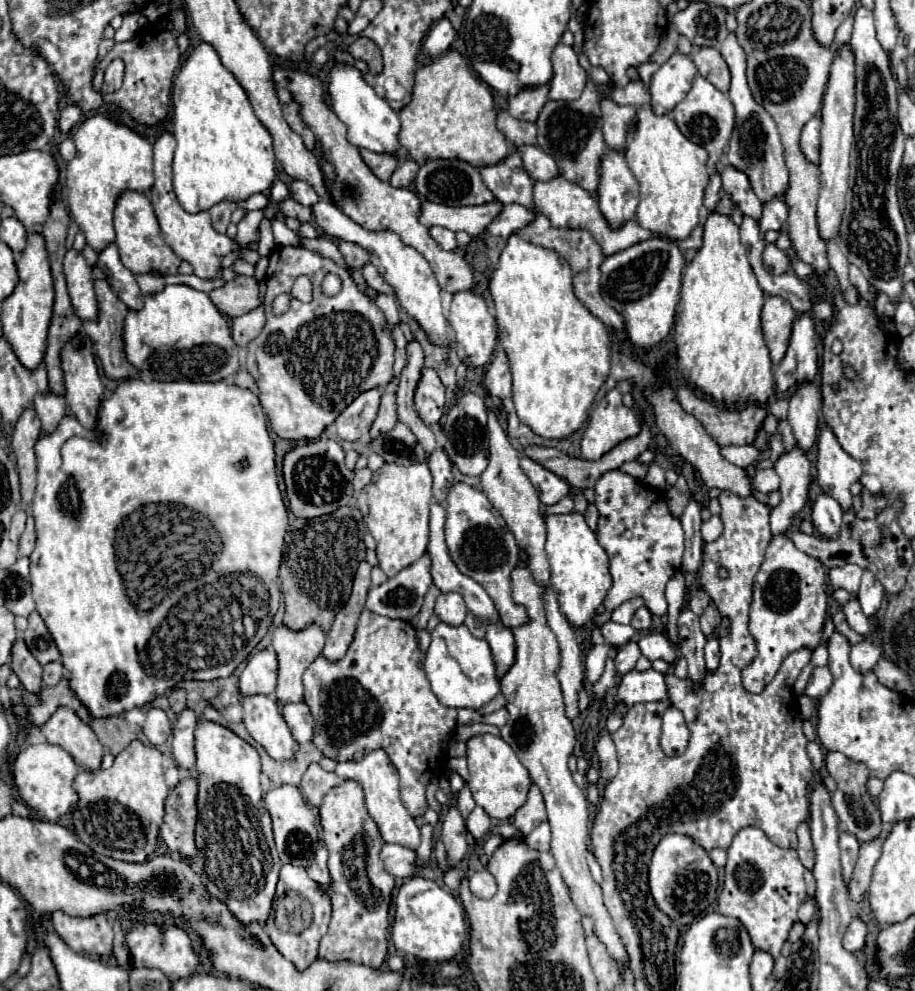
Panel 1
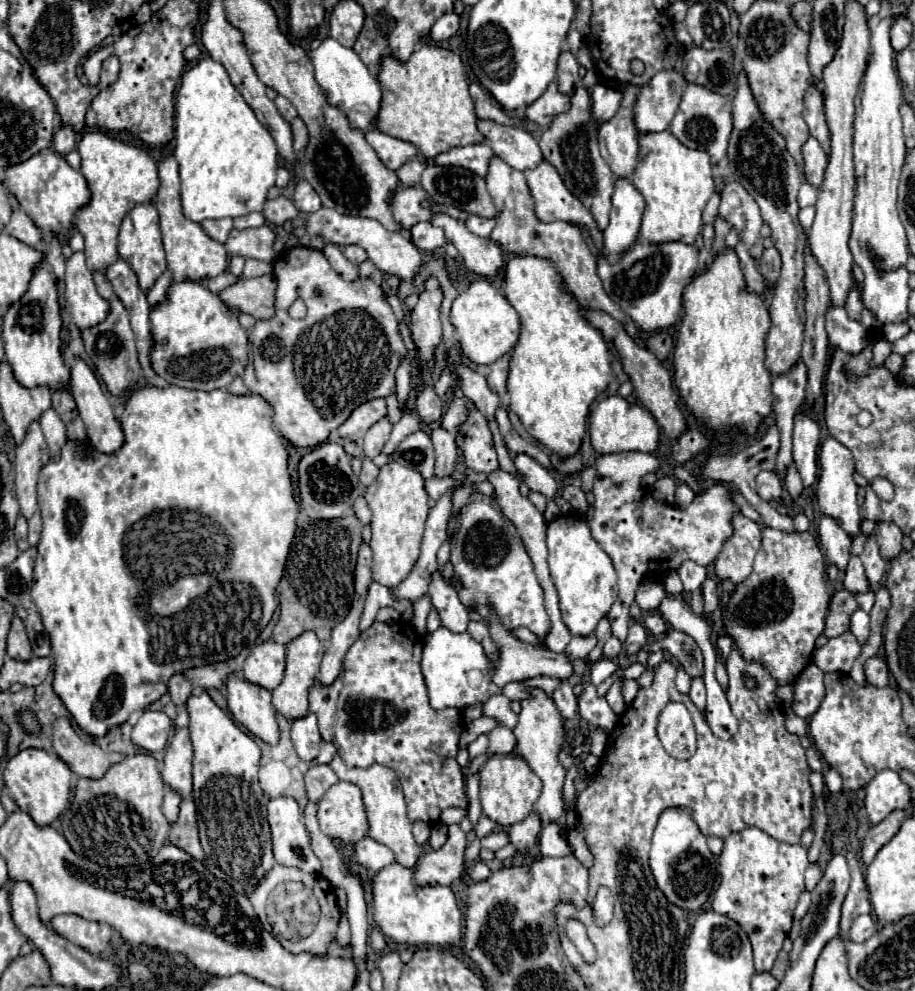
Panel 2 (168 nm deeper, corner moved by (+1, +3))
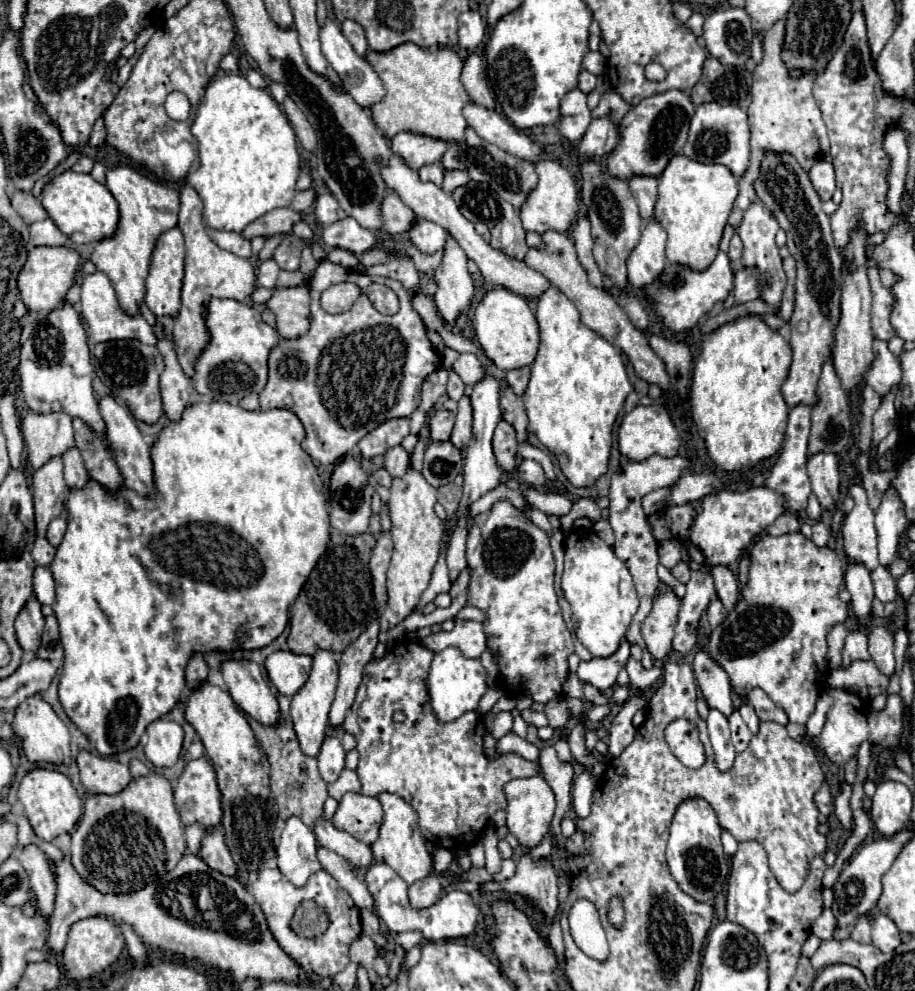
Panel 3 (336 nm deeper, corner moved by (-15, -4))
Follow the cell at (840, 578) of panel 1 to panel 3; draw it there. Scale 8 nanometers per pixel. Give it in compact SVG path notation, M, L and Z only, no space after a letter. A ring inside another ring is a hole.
M878 566L872 570L872 584L876 598L880 602L892 602L896 598L896 580L890 576L890 572L884 566Z

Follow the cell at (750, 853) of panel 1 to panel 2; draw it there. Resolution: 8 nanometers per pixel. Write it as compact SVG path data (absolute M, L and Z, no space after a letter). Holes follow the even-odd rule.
M748 827L730 833L724 839L720 855L720 887L714 893L712 909L734 919L750 937L754 949L756 973L772 971L778 951L792 927L792 913L804 891L804 871L808 851L802 845L790 845L768 837L762 829Z

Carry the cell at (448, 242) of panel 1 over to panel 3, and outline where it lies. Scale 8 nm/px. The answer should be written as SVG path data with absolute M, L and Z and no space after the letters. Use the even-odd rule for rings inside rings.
M418 220L412 226L412 232L408 232L408 234L410 234L412 244L424 254L434 254L434 252L442 250L448 240L448 232L428 220Z

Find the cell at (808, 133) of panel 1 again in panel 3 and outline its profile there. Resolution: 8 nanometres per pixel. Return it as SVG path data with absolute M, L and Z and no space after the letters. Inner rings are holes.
M818 160L808 174L810 174L810 180L812 180L816 192L820 194L820 198L822 200L830 200L832 198L832 192L836 190L832 164L826 162L826 160Z

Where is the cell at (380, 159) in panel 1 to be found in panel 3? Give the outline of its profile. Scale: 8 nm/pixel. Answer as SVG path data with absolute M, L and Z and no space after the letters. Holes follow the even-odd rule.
M400 132L392 138L390 148L396 156L404 160L404 164L412 170L420 170L426 164L440 162L448 144L442 140L432 140L428 136L412 134L412 132Z

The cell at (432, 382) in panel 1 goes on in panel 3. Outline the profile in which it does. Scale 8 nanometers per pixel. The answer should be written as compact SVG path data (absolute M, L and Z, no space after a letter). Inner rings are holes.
M442 408L430 418L430 434L432 434L432 440L436 442L448 440L452 434L452 428L454 428L454 412L450 410Z

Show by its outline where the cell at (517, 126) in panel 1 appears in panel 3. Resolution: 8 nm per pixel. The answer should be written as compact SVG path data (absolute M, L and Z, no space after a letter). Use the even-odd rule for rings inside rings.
M470 54L468 60L464 62L464 70L462 70L462 84L466 88L466 92L470 94L470 98L488 110L496 108L496 100L492 96L492 90L488 88L486 82L486 74L484 74L484 66L478 54Z

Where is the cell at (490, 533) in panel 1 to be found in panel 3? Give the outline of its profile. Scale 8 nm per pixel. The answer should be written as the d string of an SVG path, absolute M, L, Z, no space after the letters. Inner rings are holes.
M498 500L492 504L492 508L484 514L480 514L474 522L474 528L470 530L468 534L468 546L466 546L466 558L468 558L468 566L472 568L472 580L470 580L470 586L468 586L468 606L476 606L480 610L486 612L486 622L484 622L484 632L488 636L488 646L490 648L496 648L496 652L500 652L500 676L502 676L502 682L508 684L506 690L510 694L520 694L522 688L528 688L530 696L534 702L540 702L540 704L546 704L548 700L552 698L558 698L562 694L562 682L566 678L566 672L568 672L568 664L566 664L566 658L574 652L574 644L572 644L572 636L562 620L562 612L560 612L560 606L558 606L558 600L556 600L556 592L554 592L554 556L552 556L552 550L550 550L550 538L544 530L540 530L538 526L534 526L518 508L514 508L508 500Z

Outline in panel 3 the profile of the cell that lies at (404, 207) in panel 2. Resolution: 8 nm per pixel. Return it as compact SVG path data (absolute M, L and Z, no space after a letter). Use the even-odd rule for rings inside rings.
M390 192L384 198L382 212L384 212L382 232L390 234L390 236L398 236L398 234L408 232L412 228L412 224L418 220L418 216L412 212L412 208L408 208L396 192Z

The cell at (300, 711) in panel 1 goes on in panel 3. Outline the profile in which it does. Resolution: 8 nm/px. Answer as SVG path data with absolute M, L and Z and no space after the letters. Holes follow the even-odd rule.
M332 734L326 736L322 742L322 748L320 748L320 754L318 754L320 776L326 782L334 782L340 776L340 772L344 768L344 756L346 756L346 752L342 750L340 738L336 738Z

